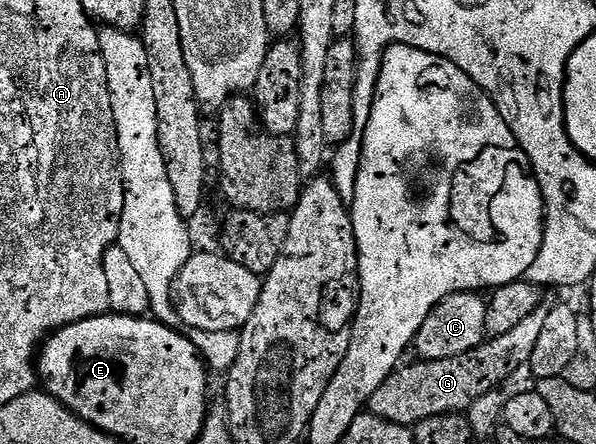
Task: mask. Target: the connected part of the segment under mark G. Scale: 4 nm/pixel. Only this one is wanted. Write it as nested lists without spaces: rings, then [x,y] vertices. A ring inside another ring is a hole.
[[[540,304],[533,316],[525,316],[517,328],[488,337],[477,348],[461,356],[432,362],[415,360],[412,366],[404,365],[396,369],[394,374],[387,377],[385,384],[373,392],[369,403],[370,413],[386,422],[414,428],[429,416],[467,412],[475,400],[502,385],[507,378],[520,373],[530,363],[551,309],[550,305]]]

